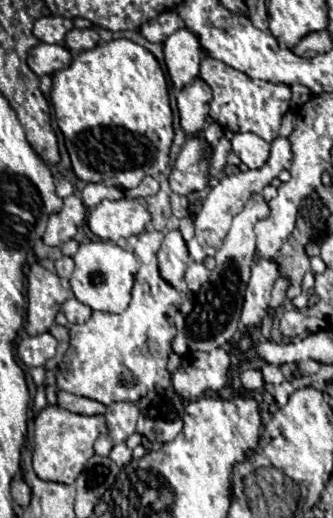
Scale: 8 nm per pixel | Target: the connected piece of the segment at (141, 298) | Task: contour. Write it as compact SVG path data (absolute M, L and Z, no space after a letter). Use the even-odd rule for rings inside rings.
M144 231L136 237L132 249L142 265L132 289L132 301L124 313L114 315L92 311L86 323L70 327L70 347L64 359L58 363L58 375L54 383L58 391L68 391L110 405L112 401L136 403L148 391L170 386L166 361L170 355L170 343L176 335L174 317L182 299L180 293L158 273L156 253L162 239L162 231ZM128 375L134 381L128 381Z

